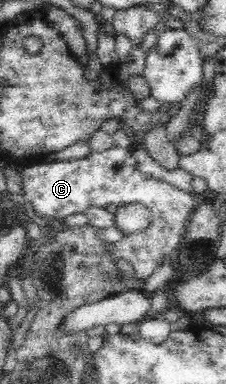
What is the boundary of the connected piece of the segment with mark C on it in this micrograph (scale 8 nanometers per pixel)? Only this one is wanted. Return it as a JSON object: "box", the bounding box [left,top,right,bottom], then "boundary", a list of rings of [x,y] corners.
{"box":[21,142,194,277],"boundary":[[[114,142],[111,148],[102,152],[93,152],[82,158],[53,161],[42,165],[25,166],[21,172],[23,194],[32,209],[32,214],[40,220],[51,217],[63,219],[64,222],[87,222],[83,214],[84,208],[97,206],[105,208],[108,204],[125,205],[139,203],[146,206],[154,216],[153,225],[135,234],[125,236],[115,226],[99,228],[103,230],[103,238],[111,238],[113,254],[123,258],[135,267],[137,277],[148,277],[162,263],[163,258],[173,257],[182,239],[187,220],[194,210],[191,192],[177,188],[158,178],[146,176],[136,168],[132,155],[133,146],[120,147]]]}

